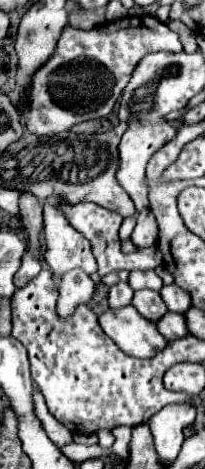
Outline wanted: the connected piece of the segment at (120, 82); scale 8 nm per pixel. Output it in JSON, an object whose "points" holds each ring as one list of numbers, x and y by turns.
{"points":[[124,17,120,21,96,27,94,31,80,31,74,29,70,25,64,27,64,33,58,41,56,53,52,55,52,59,48,63,44,63,34,79,32,79,32,87,30,87,30,111,24,115,26,127,32,133,38,135,54,135,54,133,62,133,68,131,72,125,88,121,88,119,98,119,98,117,106,117,116,101,120,99,124,87,128,85,134,67,138,65,138,61,154,51,172,51,172,53,180,53,182,51,182,43,178,39,178,35,162,21,158,21,156,17]]}

